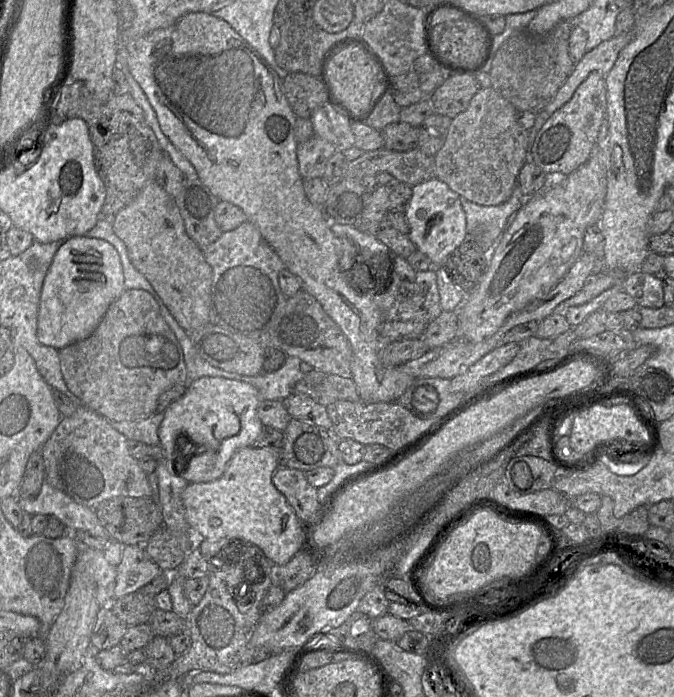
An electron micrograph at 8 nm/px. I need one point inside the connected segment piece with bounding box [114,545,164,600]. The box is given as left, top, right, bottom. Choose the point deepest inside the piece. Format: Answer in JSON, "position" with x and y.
{"position":[136,570]}

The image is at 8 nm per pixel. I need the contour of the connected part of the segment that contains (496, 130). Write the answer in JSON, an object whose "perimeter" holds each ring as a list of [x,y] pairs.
{"perimeter":[[[492,87],[480,88],[463,112],[452,118],[442,148],[434,156],[436,177],[460,197],[483,206],[504,203],[518,184],[518,175],[529,160],[528,130],[518,122],[519,111]]]}

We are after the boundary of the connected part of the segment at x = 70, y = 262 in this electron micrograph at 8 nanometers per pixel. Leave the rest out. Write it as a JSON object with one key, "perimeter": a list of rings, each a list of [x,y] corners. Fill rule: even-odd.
{"perimeter":[[[87,235],[67,239],[54,255],[41,289],[37,320],[39,342],[61,350],[87,339],[124,291],[121,260],[109,242]]]}

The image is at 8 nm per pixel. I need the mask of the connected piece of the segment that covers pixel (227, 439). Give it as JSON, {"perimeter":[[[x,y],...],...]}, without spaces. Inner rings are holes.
{"perimeter":[[[208,376],[189,381],[186,393],[164,412],[159,428],[169,471],[188,483],[219,478],[233,454],[240,448],[253,446],[262,433],[264,425],[257,415],[260,401],[259,391],[246,382]],[[181,435],[185,440],[178,443]]]}

